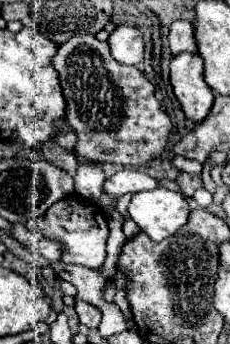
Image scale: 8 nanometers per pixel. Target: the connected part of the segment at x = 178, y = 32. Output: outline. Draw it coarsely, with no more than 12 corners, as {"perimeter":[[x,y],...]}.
{"perimeter":[[174,21],[168,41],[172,55],[196,53],[192,23]]}

